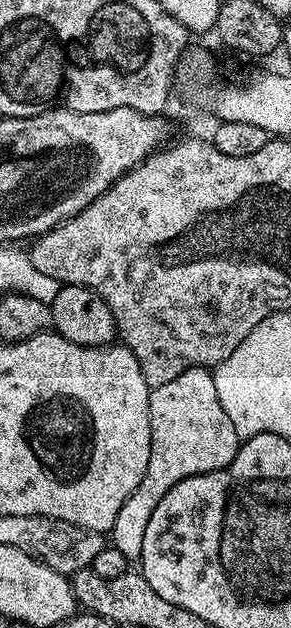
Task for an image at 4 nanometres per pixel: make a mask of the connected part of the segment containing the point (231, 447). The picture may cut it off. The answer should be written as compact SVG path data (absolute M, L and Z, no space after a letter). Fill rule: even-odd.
M194 366L169 384L154 387L149 396L149 420L151 421L151 447L149 448L149 468L141 476L141 484L133 491L133 496L121 504L117 520L109 531L109 542L128 560L141 556L141 544L145 540L145 524L153 516L153 508L161 504L165 492L189 476L213 472L225 468L237 456L241 440L217 400L217 384L214 373L208 367Z

